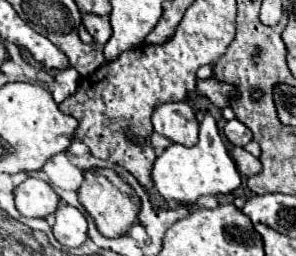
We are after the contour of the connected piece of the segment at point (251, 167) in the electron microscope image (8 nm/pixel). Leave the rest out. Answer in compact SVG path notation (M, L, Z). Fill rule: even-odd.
M232 147L230 155L232 155L232 159L234 159L234 163L236 163L236 167L238 167L238 171L240 171L242 175L250 177L250 175L256 175L256 173L260 173L260 169L262 169L262 163L260 163L260 161L258 161L254 155L250 155L246 149Z

